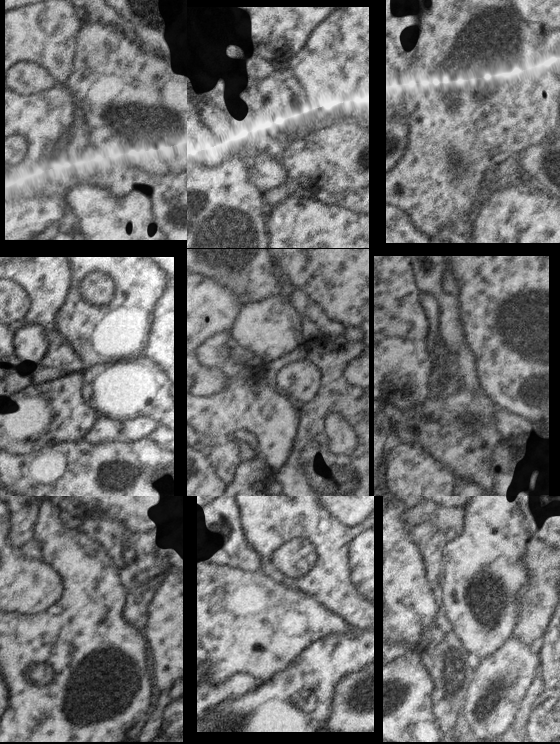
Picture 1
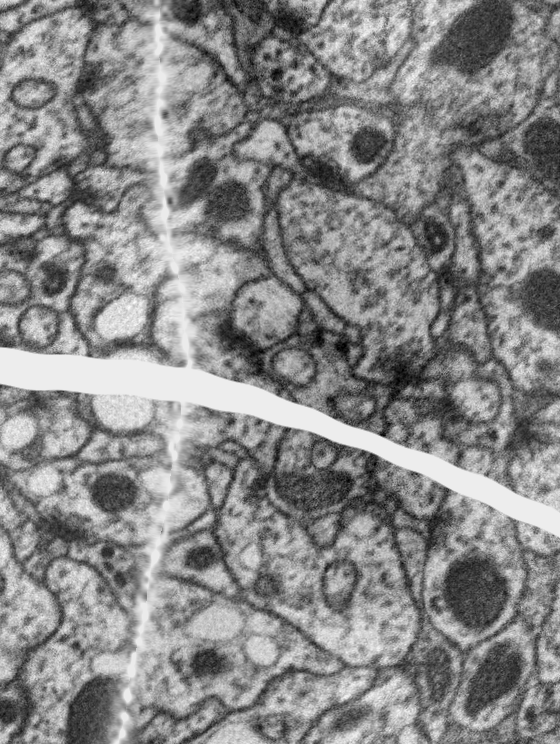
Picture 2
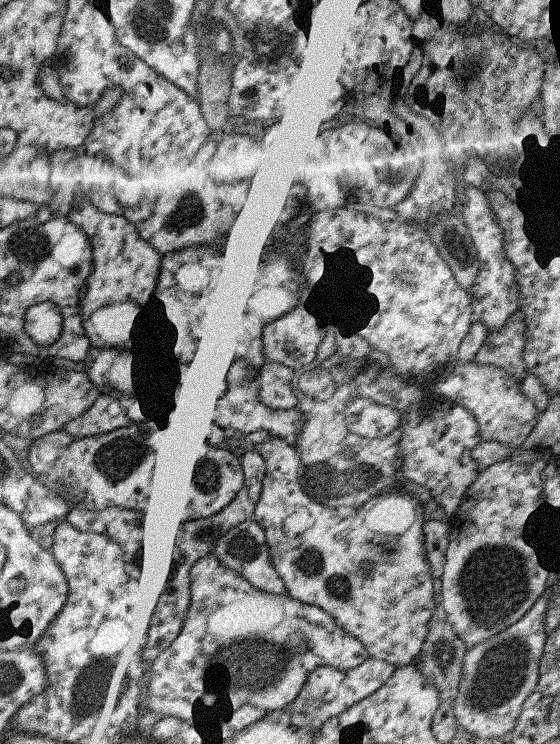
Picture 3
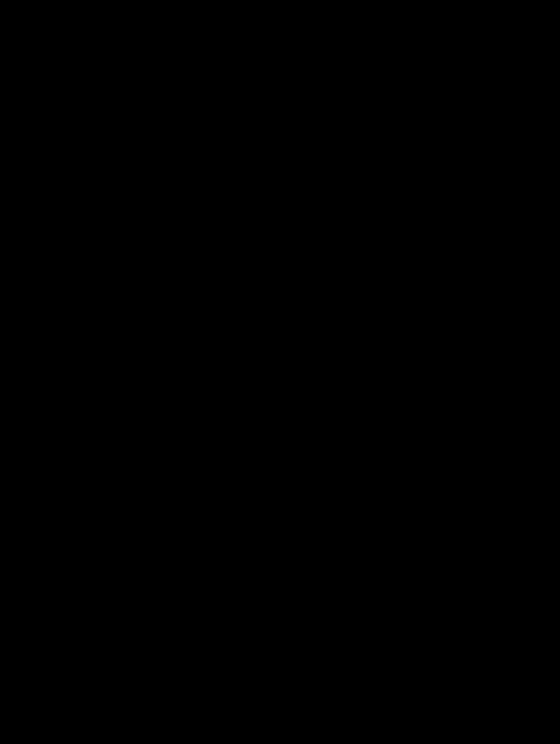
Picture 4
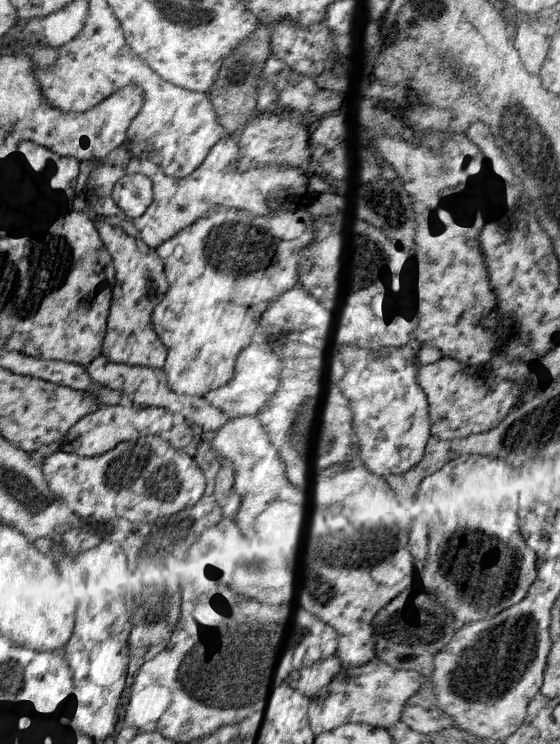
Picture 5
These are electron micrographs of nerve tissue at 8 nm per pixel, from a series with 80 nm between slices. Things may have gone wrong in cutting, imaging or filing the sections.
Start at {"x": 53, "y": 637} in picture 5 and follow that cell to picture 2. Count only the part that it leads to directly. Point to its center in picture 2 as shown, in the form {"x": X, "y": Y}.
{"x": 26, "y": 612}

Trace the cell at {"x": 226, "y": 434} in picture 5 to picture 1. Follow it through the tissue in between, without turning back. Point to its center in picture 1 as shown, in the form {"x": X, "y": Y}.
{"x": 273, "y": 508}

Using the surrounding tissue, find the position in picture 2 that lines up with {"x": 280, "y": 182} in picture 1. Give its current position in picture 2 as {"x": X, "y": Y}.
{"x": 284, "y": 157}

